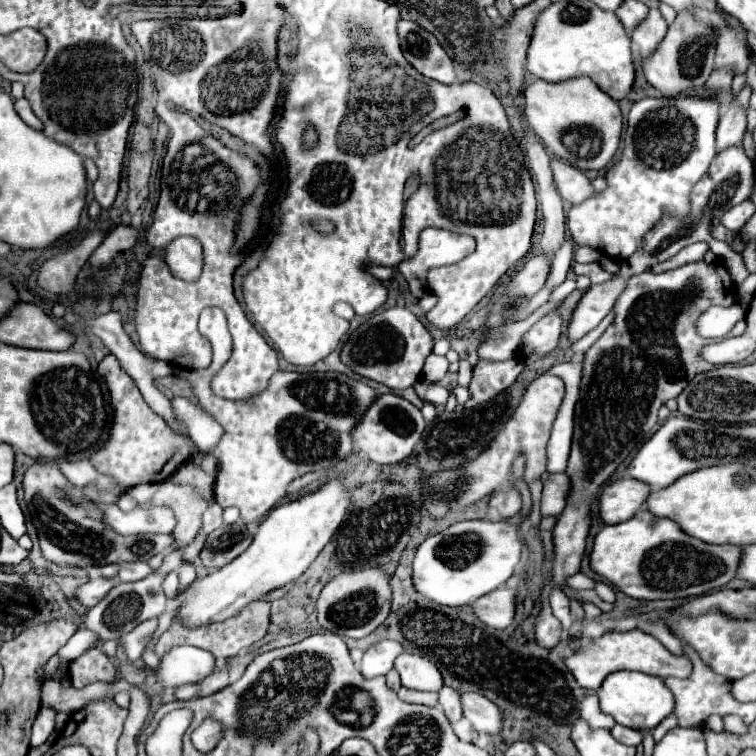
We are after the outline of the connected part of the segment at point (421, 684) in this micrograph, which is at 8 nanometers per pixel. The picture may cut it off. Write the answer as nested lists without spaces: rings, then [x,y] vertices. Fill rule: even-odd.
[[[402,652],[396,662],[394,668],[400,672],[402,678],[402,686],[412,688],[412,690],[440,690],[442,688],[442,676],[438,672],[438,668],[424,656],[414,654],[414,652]]]

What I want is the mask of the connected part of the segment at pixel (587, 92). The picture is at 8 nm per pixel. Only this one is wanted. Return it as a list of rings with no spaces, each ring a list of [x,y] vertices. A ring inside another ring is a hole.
[[[586,76],[554,84],[534,78],[524,90],[524,114],[544,146],[556,158],[580,170],[606,168],[618,150],[622,134],[620,106]]]

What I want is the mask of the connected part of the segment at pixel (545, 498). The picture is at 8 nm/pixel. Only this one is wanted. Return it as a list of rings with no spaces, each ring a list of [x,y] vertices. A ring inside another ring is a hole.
[[[550,474],[542,488],[540,514],[558,516],[562,512],[562,506],[566,504],[566,490],[570,490],[570,482],[566,482],[566,474]]]

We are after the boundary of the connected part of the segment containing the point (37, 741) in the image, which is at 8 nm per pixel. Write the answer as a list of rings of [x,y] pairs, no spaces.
[[[42,706],[40,712],[38,712],[38,718],[32,726],[30,746],[36,748],[36,746],[44,744],[48,740],[48,736],[54,732],[54,728],[56,728],[56,710],[48,708],[48,706]]]

